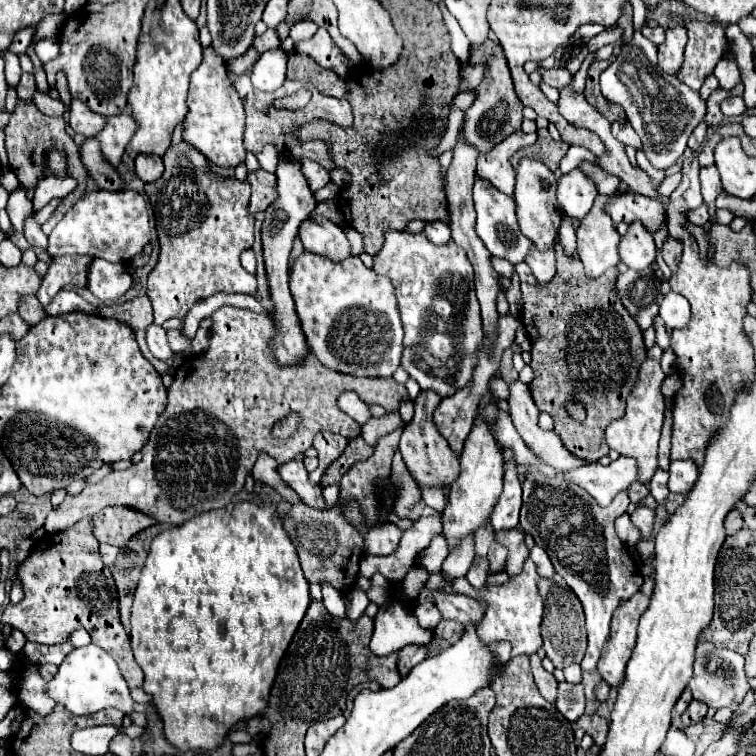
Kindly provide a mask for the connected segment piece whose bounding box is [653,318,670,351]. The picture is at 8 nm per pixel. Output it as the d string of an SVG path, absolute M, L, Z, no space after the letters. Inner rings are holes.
M656 318L653 323L656 330L656 343L665 351L670 346L670 335L666 332L665 326L659 318Z

